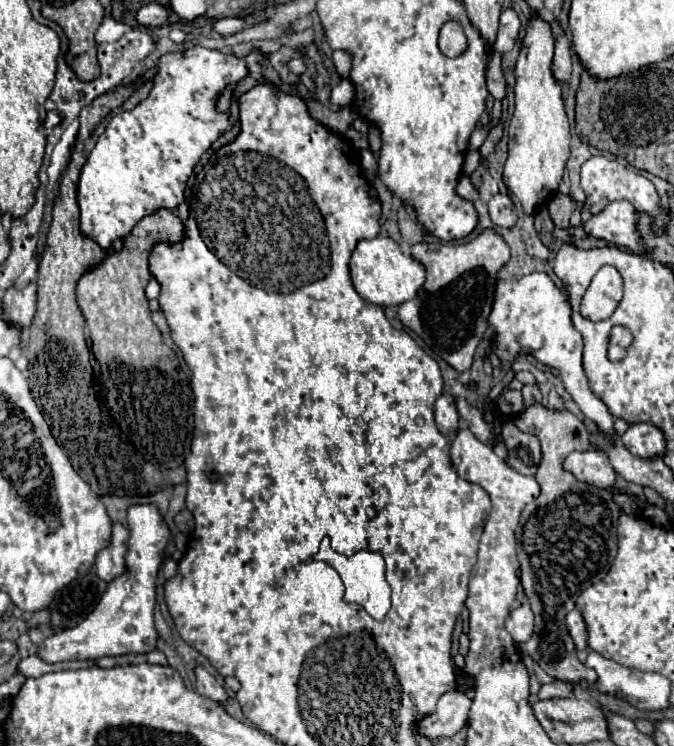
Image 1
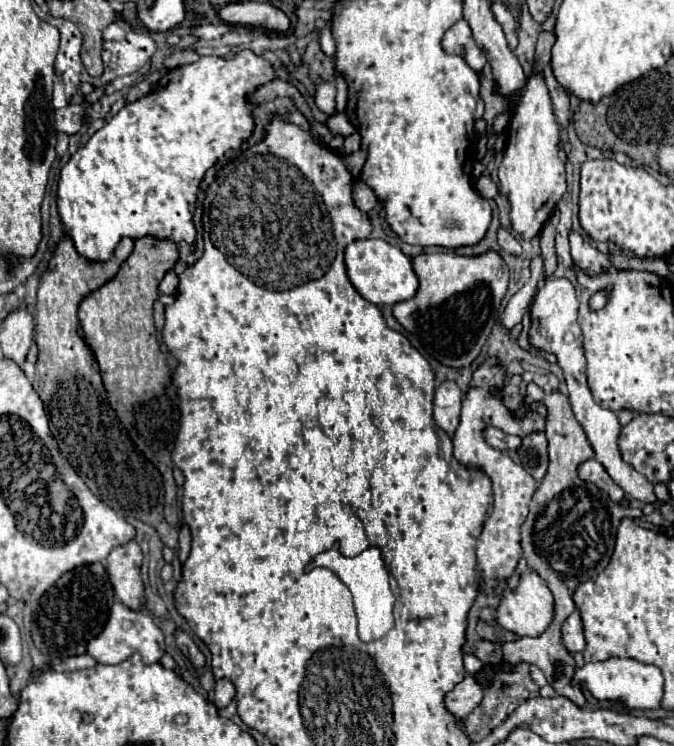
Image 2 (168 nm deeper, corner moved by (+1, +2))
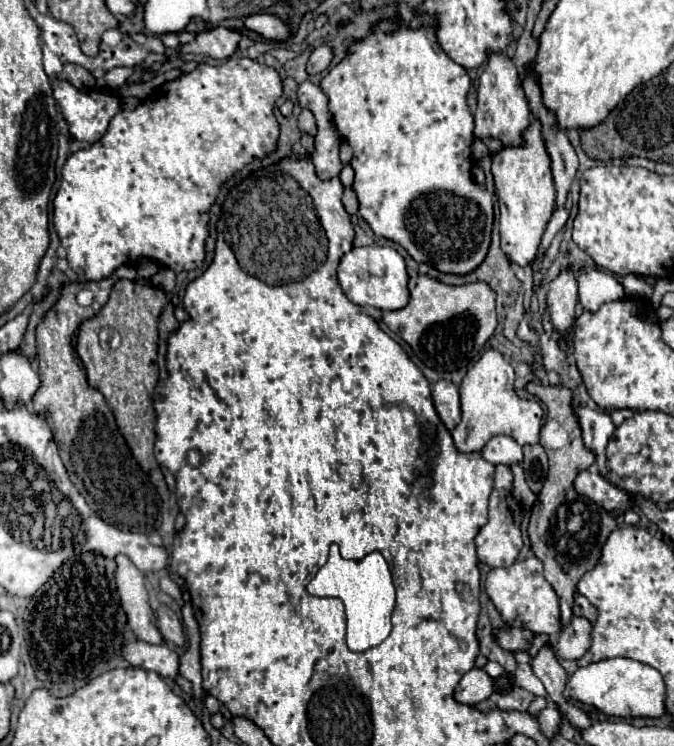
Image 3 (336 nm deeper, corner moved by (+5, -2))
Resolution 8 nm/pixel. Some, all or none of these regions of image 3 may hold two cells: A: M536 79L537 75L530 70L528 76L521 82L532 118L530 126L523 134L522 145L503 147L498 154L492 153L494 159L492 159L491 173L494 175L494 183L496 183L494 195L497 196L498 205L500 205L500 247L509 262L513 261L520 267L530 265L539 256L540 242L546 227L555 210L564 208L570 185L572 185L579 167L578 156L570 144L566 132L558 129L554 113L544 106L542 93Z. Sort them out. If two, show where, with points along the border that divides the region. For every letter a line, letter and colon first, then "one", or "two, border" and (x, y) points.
A: two, border (532, 119), (540, 126), (542, 143), (549, 156), (555, 189), (555, 209)

